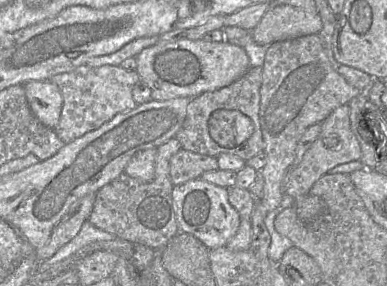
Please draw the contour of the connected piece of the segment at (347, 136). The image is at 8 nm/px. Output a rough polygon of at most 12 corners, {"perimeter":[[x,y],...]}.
{"perimeter":[[349,106],[336,108],[291,172],[299,198],[338,165],[360,161]]}

